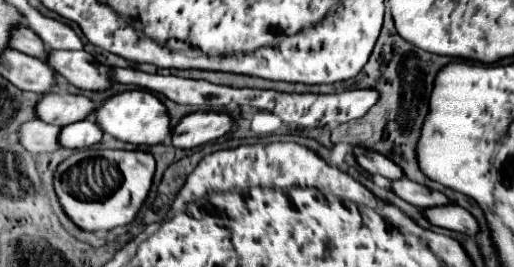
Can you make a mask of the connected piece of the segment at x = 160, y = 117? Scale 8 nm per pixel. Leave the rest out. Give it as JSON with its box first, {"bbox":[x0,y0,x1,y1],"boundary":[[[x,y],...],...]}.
{"bbox":[95,91,171,145],"boundary":[[[123,91],[117,95],[107,97],[105,101],[101,101],[95,107],[95,121],[99,125],[99,129],[103,129],[103,133],[119,139],[119,141],[127,141],[133,145],[153,145],[153,143],[163,143],[169,139],[171,133],[171,119],[167,117],[167,111],[163,107],[163,103],[147,93],[147,91]]]}

